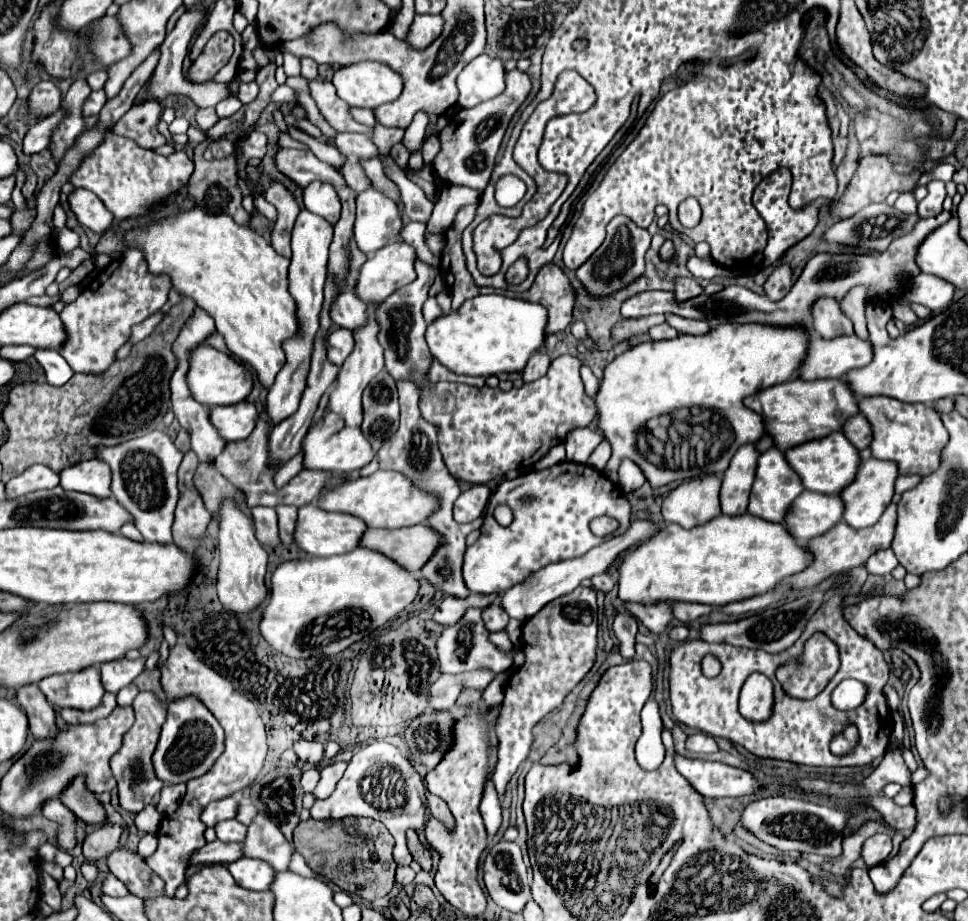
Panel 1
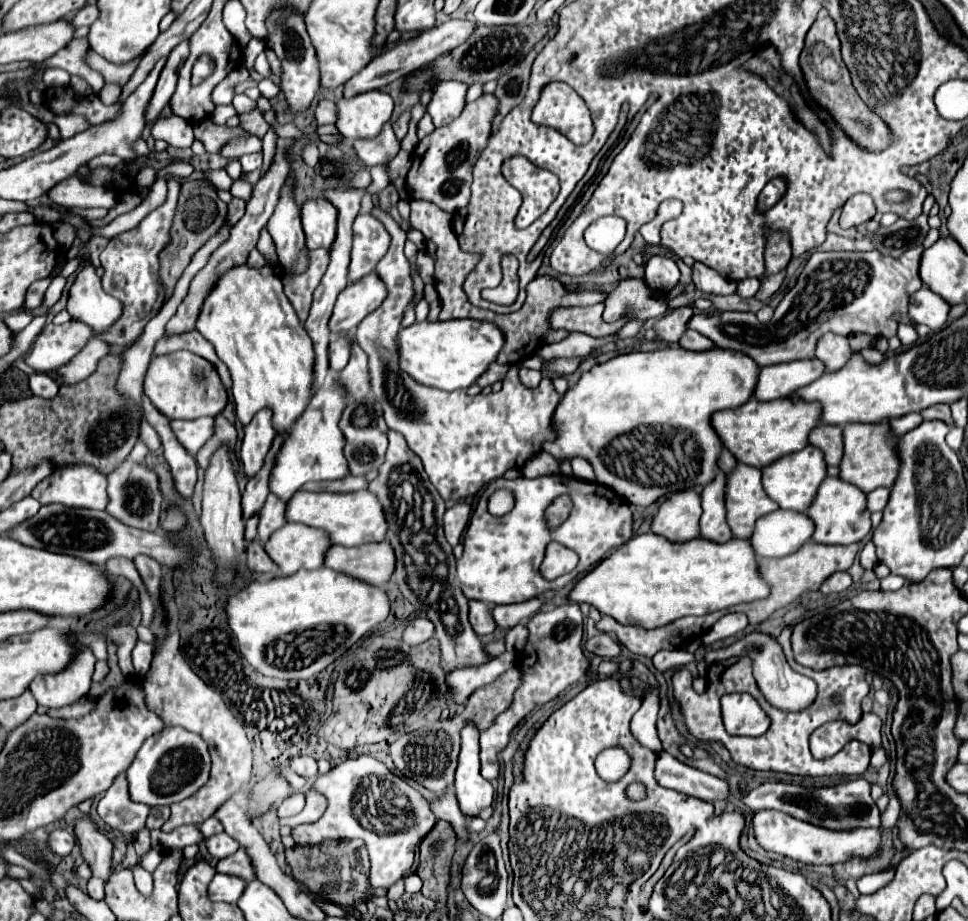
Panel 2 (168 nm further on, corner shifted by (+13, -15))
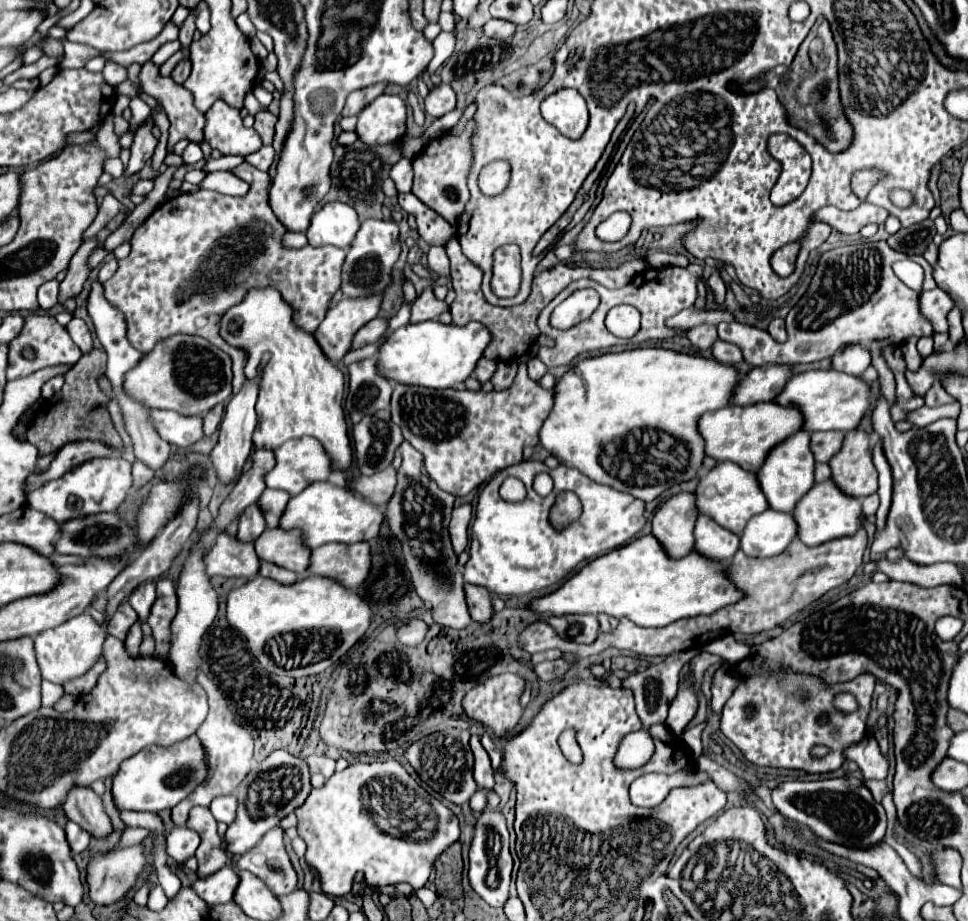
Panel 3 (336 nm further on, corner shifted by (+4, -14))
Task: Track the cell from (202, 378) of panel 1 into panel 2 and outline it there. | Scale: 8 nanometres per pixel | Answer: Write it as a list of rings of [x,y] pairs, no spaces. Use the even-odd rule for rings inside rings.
[[[176,351],[160,357],[152,357],[144,379],[144,391],[150,401],[170,419],[198,419],[216,417],[228,403],[226,387],[222,385],[216,369],[202,357],[190,351]]]

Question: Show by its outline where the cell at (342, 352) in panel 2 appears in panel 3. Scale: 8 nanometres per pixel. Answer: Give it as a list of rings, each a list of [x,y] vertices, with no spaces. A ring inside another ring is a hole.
[[[373,318],[371,322],[367,322],[367,324],[355,334],[355,338],[353,338],[353,348],[379,342],[379,340],[385,336],[387,326],[389,326],[389,320],[387,320],[387,318]]]

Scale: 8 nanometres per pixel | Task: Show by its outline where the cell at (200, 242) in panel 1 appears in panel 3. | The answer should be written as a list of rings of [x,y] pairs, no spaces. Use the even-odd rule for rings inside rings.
[[[261,288],[261,290],[251,290],[245,300],[239,306],[233,306],[231,310],[225,312],[221,320],[221,336],[237,348],[243,348],[249,354],[247,366],[245,366],[245,376],[253,378],[257,374],[257,366],[261,362],[261,356],[265,352],[271,352],[271,360],[263,370],[263,378],[259,384],[259,400],[257,400],[257,428],[253,434],[253,446],[255,448],[267,448],[275,450],[283,442],[291,438],[303,438],[303,436],[313,436],[321,442],[325,448],[327,456],[331,458],[333,470],[347,472],[353,464],[353,450],[351,442],[347,436],[347,422],[343,414],[343,394],[345,394],[345,380],[341,370],[325,358],[321,352],[315,336],[303,332],[293,324],[293,310],[287,306],[287,302],[279,296],[275,288]]]

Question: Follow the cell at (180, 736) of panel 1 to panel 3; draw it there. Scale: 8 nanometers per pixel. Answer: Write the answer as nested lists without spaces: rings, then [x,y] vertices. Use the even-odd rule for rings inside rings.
[[[191,736],[183,742],[177,742],[169,748],[149,746],[139,754],[127,758],[119,768],[119,774],[113,778],[113,802],[117,810],[133,810],[133,812],[161,812],[167,808],[175,808],[177,802],[187,798],[197,784],[205,780],[207,764],[203,746],[197,736]]]

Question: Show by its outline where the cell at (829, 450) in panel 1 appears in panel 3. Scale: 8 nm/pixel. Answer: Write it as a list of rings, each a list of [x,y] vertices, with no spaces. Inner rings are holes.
[[[799,430],[793,436],[779,442],[777,446],[773,446],[771,452],[767,454],[761,470],[757,472],[757,482],[759,482],[759,488],[763,488],[769,508],[779,510],[779,512],[791,512],[795,508],[797,500],[815,484],[813,468],[815,468],[815,458],[809,450],[809,434],[807,432]]]

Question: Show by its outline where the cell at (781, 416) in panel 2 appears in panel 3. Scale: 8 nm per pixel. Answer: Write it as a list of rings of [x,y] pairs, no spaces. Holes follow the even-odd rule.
[[[759,402],[755,406],[745,406],[745,408],[729,404],[715,412],[705,412],[697,422],[699,434],[705,440],[707,456],[715,458],[717,462],[725,462],[725,460],[735,462],[749,472],[757,472],[771,446],[801,430],[801,424],[803,418],[799,416],[799,410],[783,408],[775,402]]]

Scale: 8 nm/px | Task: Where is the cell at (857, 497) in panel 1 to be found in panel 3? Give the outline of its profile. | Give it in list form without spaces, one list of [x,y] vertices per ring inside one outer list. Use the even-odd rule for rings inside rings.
[[[825,480],[821,484],[815,484],[797,504],[791,512],[795,518],[795,524],[799,526],[799,540],[807,546],[819,546],[823,542],[829,542],[833,538],[855,534],[855,530],[861,526],[861,502],[857,498],[845,496],[831,480]]]

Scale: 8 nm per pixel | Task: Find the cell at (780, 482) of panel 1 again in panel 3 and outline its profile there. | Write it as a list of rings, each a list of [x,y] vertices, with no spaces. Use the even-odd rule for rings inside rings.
[[[719,462],[715,468],[711,468],[709,474],[699,480],[693,494],[697,500],[699,514],[709,516],[711,520],[715,520],[719,526],[731,530],[733,534],[741,534],[751,516],[761,514],[763,510],[769,508],[759,484],[757,484],[757,476],[753,472],[741,470],[733,462]]]

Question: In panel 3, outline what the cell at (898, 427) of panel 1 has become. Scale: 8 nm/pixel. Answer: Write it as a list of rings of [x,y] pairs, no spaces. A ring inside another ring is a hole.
[[[851,430],[845,434],[843,446],[839,454],[835,454],[829,462],[831,468],[831,480],[839,484],[839,490],[843,494],[851,494],[851,498],[865,498],[873,492],[877,492],[877,470],[871,466],[871,450],[869,450],[869,436],[863,430]]]

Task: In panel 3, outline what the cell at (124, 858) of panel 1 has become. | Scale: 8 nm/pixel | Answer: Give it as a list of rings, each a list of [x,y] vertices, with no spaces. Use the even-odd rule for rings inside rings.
[[[75,786],[75,790],[69,790],[63,810],[71,822],[77,822],[91,836],[107,836],[113,830],[101,798],[89,786]]]

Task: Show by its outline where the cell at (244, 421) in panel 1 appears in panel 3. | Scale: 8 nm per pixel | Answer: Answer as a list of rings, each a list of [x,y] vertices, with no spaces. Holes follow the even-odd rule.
[[[149,410],[155,432],[169,444],[189,448],[203,438],[203,420],[199,416],[181,416],[167,410]]]

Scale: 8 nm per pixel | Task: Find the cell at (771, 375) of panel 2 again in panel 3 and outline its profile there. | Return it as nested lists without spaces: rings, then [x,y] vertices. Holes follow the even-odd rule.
[[[785,364],[757,366],[741,376],[739,386],[735,388],[735,394],[731,398],[731,404],[747,406],[757,402],[769,402],[783,390],[791,376],[791,366]]]

